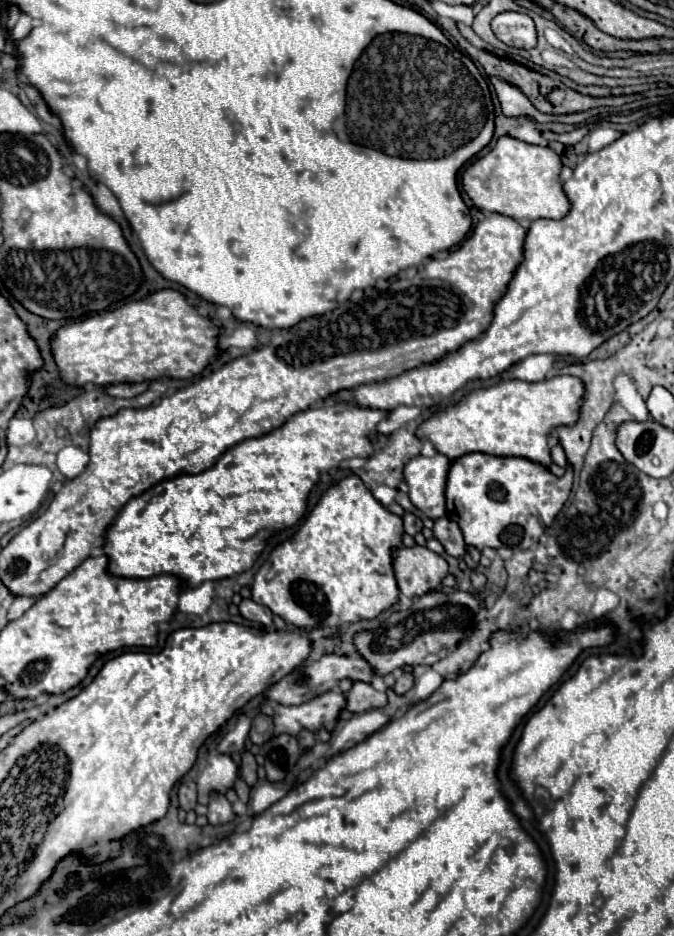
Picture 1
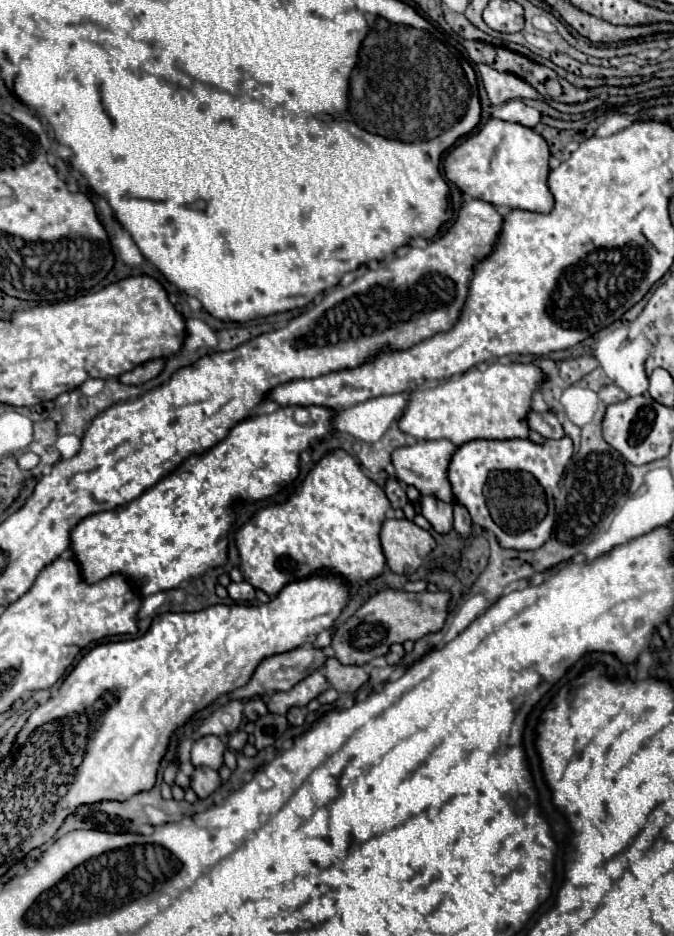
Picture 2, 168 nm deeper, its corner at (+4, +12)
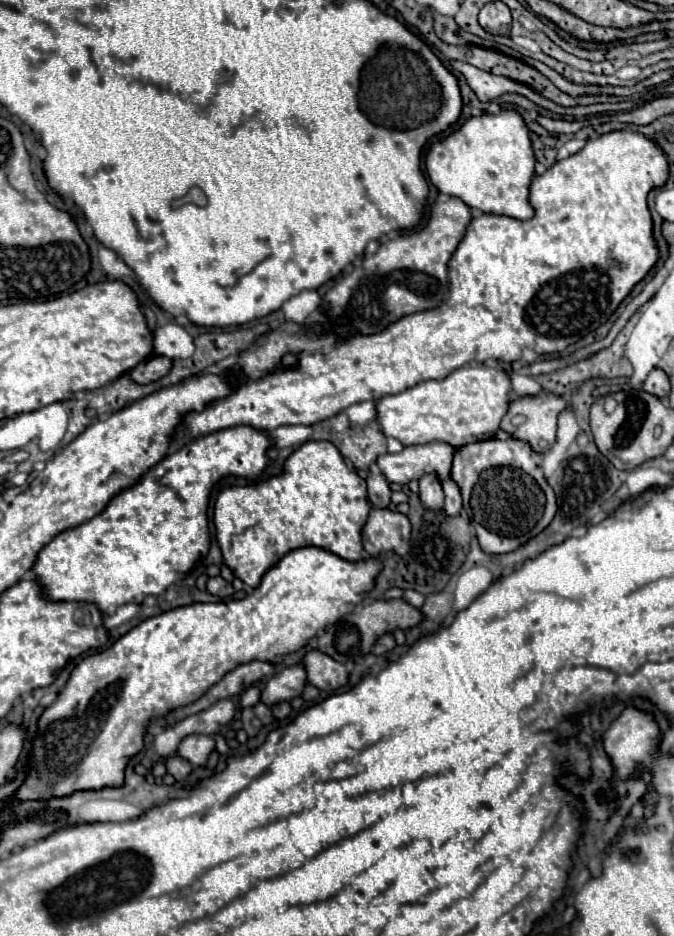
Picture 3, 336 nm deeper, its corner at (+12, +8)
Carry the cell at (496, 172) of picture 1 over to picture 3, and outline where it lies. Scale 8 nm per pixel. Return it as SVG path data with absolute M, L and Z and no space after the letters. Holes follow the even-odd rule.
M516 109L470 117L448 137L432 143L426 153L426 173L438 191L458 197L482 213L506 215L520 221L534 215L528 203L534 163L530 131Z

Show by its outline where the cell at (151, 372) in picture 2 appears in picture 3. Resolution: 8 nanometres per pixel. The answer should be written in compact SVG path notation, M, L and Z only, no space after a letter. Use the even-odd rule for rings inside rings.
M154 355L154 357L142 361L138 367L134 367L130 371L130 377L136 383L152 383L152 381L158 381L160 377L164 377L170 369L172 369L172 361L170 359Z

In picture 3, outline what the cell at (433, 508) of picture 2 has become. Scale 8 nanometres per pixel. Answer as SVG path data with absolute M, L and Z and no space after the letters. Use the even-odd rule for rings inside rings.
M428 473L420 479L420 499L426 507L442 507L444 493L436 473Z

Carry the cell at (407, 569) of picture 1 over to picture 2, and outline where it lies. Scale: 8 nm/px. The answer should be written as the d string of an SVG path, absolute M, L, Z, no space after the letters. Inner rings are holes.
M386 519L380 531L388 567L396 575L416 573L424 559L436 549L434 537L408 519Z

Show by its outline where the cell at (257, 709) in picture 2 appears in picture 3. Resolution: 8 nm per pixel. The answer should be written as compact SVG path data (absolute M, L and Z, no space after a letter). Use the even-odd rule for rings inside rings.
M248 687L240 697L242 707L254 707L258 701L260 701L260 689L258 687Z

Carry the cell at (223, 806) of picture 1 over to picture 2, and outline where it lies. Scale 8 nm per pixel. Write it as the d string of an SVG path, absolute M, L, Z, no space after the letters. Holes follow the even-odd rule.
M198 767L192 773L192 791L198 795L198 799L208 799L216 789L220 789L220 777L218 771L210 767Z

